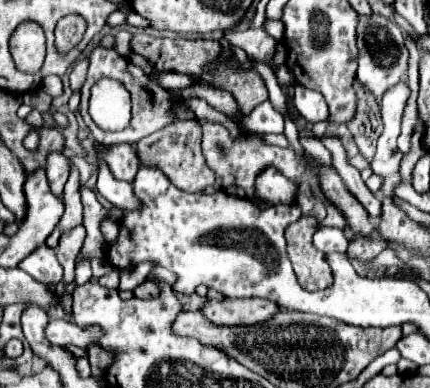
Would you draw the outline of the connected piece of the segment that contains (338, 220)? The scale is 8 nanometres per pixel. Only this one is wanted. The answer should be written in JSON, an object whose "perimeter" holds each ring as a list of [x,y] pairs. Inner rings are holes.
{"perimeter":[[[332,205],[332,207],[328,208],[328,217],[320,223],[320,227],[324,227],[324,225],[334,225],[334,227],[340,227],[340,229],[344,229],[348,223],[346,223],[346,217],[344,217],[344,213],[336,207],[336,205]]]}

